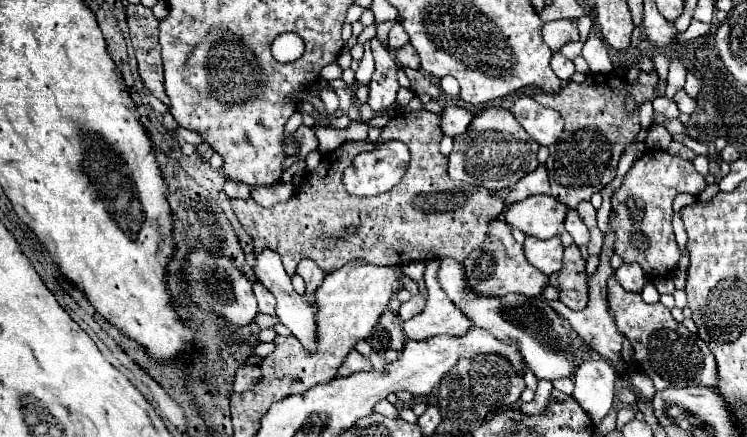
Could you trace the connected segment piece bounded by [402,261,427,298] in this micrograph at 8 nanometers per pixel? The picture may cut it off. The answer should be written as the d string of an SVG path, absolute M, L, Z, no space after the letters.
M414 261L408 264L402 265L402 271L405 275L415 280L418 284L419 292L427 298L427 291L424 283L424 270L425 262L424 261Z

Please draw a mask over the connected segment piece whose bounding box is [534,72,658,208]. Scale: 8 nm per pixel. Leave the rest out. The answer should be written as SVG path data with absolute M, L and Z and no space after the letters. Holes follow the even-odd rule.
M610 72L610 74L586 74L586 80L576 84L576 82L568 82L566 86L562 86L558 92L554 94L534 94L534 100L540 104L546 104L548 108L556 110L562 114L562 118L566 120L566 126L560 134L560 138L550 146L550 156L546 160L546 168L548 168L548 176L550 176L550 186L552 186L552 196L562 202L566 208L576 208L580 202L590 200L590 196L594 192L600 192L606 184L610 184L616 176L616 164L618 158L622 156L624 148L636 140L636 134L642 130L640 126L640 116L638 110L644 102L652 102L658 94L656 94L656 84L658 84L658 76L656 74L640 74L636 78L634 84L628 84L624 76ZM626 98L642 98L642 104L638 104L634 110L626 108Z

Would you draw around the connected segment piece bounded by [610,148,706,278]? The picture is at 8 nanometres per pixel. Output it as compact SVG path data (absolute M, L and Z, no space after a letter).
M646 150L640 160L632 164L622 180L622 186L612 194L610 226L616 234L614 252L624 262L638 262L650 278L668 276L680 260L672 230L672 200L678 192L690 192L698 196L704 188L706 182L690 160L672 156L666 150Z

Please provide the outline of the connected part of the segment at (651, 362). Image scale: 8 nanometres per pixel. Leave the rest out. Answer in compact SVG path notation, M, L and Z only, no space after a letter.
M614 276L608 278L608 294L610 294L610 308L616 314L618 330L630 338L634 346L634 360L638 362L640 370L644 370L644 374L652 378L656 390L664 390L668 386L716 388L718 384L716 360L708 344L700 340L696 334L692 334L684 324L678 324L666 306L662 306L660 302L646 304L640 294L628 294Z

